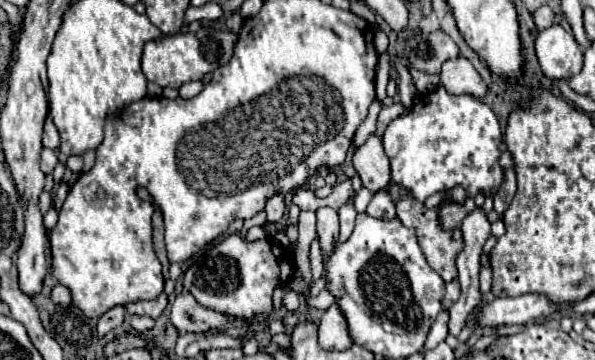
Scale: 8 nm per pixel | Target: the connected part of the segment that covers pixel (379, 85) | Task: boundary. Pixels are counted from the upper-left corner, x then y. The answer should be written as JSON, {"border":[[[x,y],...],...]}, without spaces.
{"border":[[[386,51],[379,55],[376,68],[376,98],[382,103],[387,96],[386,88],[390,79],[392,56]]]}

